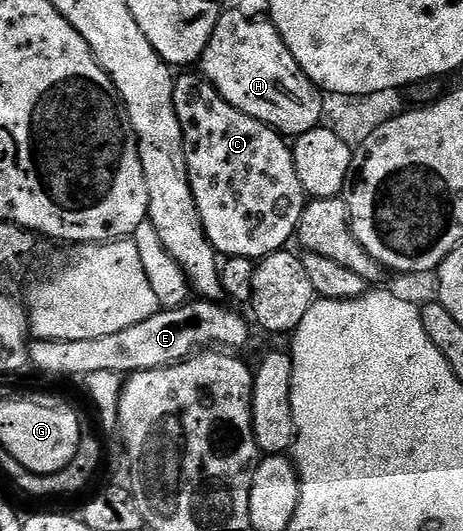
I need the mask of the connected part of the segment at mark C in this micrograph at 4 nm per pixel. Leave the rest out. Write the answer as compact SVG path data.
M200 75L178 76L173 82L173 102L179 127L183 131L185 162L191 191L195 195L201 226L207 239L218 254L225 257L251 257L260 259L280 253L290 240L294 240L297 224L307 204L307 194L295 171L290 142L271 127L243 115L231 107L215 91L210 81Z

